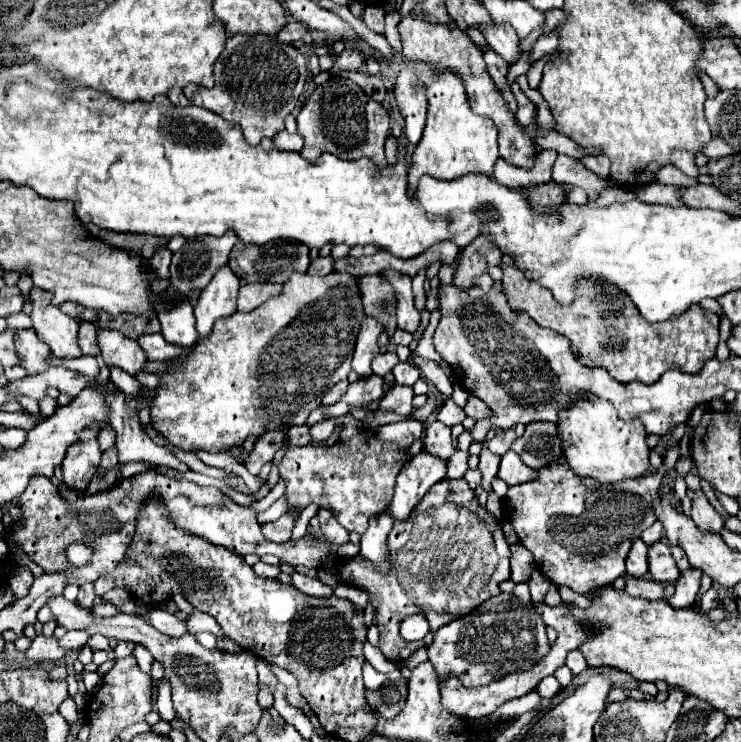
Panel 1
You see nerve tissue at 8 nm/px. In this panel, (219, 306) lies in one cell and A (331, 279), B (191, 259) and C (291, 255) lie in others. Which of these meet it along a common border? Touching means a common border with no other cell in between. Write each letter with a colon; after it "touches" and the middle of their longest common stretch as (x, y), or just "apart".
A: touches (215, 321)
B: touches (212, 277)
C: touches (233, 271)

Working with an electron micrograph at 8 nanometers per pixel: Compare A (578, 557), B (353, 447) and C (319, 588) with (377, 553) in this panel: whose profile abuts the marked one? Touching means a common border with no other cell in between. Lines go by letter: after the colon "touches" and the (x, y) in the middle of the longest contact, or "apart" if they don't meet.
A: apart
B: touches (371, 517)
C: apart

